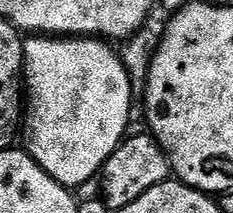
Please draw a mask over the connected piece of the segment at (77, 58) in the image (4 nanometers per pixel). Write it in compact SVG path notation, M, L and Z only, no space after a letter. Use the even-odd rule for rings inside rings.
M60 35L30 36L23 48L23 85L27 90L27 108L23 113L24 148L51 179L63 186L79 187L94 180L105 168L110 155L125 140L134 116L135 96L120 52L104 39Z

